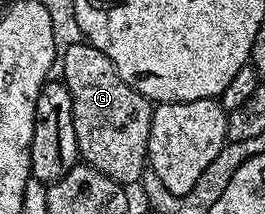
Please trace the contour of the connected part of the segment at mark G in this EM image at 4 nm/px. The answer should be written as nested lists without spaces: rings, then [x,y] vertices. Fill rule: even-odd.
[[[87,42],[64,49],[59,60],[59,72],[60,68],[73,103],[80,159],[116,184],[130,186],[136,180],[138,183],[147,171],[149,123],[154,105],[119,78],[119,70],[115,70],[107,54],[95,50],[95,46]]]

